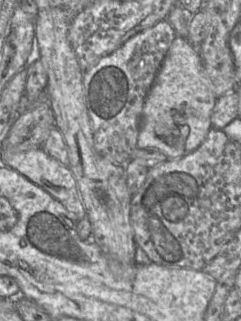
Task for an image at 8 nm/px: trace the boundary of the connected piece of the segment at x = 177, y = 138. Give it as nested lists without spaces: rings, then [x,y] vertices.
[[[176,36],[169,47],[146,96],[137,138],[137,148],[156,148],[168,159],[177,159],[198,148],[211,129],[211,113],[217,96],[199,50]]]

